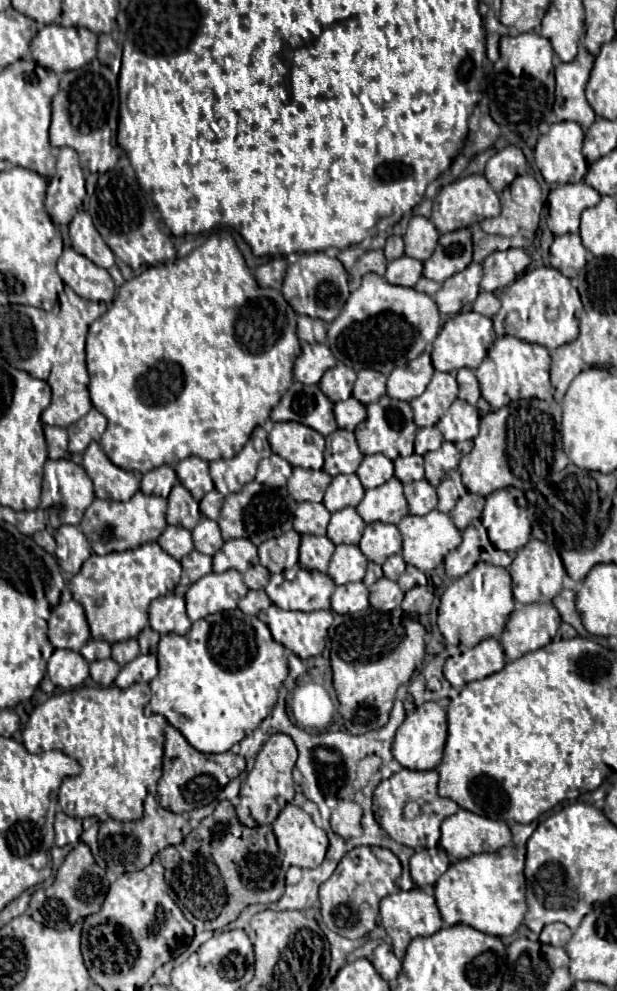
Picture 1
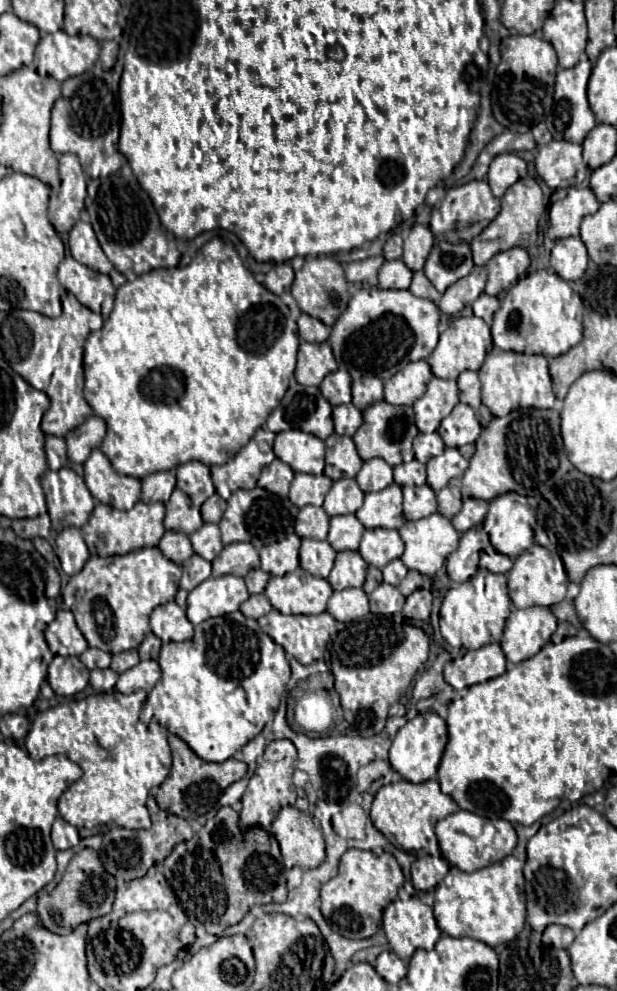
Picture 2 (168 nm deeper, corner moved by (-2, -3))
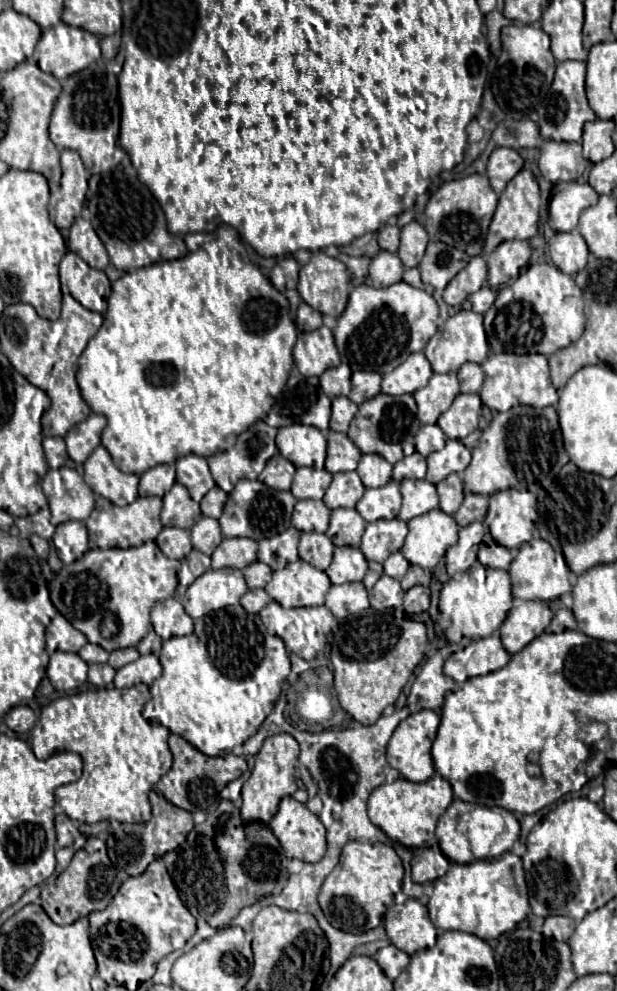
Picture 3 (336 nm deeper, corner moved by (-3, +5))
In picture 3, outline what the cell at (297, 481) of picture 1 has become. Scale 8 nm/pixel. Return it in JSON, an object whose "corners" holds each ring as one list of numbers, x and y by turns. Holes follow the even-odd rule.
{"corners":[[299,467,291,485,291,493,295,499,323,499,329,483,331,473,325,469,317,471,311,467]]}

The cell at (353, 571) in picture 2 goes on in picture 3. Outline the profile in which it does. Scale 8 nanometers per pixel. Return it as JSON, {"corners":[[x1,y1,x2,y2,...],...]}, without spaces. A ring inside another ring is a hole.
{"corners":[[335,547,333,563,327,567,325,573,333,585,363,581,367,573,367,559,357,547]]}

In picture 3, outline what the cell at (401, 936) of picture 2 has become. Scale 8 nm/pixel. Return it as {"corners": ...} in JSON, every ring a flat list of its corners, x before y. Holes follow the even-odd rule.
{"corners":[[407,899,387,909,384,927,391,943,407,955,436,944,437,929,429,919,427,907,417,899]]}

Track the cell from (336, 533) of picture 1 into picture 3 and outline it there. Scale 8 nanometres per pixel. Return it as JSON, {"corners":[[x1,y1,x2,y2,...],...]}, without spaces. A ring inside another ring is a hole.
{"corners":[[333,509,331,523,325,535,333,541,333,545,359,547,365,525,365,519,355,509]]}

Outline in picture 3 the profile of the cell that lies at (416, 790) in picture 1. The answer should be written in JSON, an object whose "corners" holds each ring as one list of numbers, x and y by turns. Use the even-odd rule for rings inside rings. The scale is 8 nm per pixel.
{"corners":[[435,773,429,781,425,783,411,783,407,779,397,779,393,783,379,785,369,801,367,801,367,811,369,819,387,833,393,841,405,845,405,847,431,847,435,845,435,825,437,819,445,813,445,809,453,801,453,791,451,785]]}

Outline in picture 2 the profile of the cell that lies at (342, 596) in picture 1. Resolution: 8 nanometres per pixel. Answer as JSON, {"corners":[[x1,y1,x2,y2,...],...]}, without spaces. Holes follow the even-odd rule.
{"corners":[[342,589,336,591,326,609,336,621,354,621,370,613,368,609,368,595,364,589]]}

